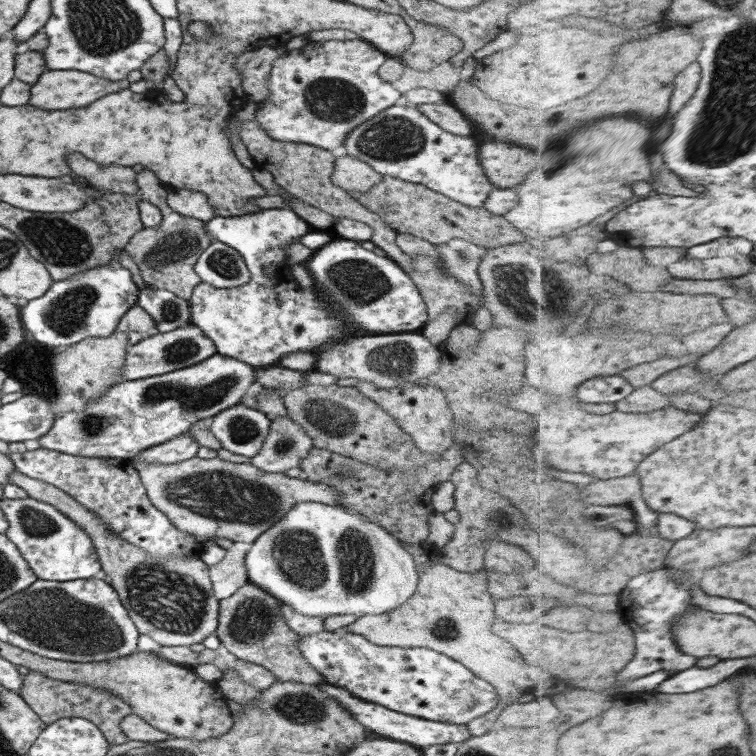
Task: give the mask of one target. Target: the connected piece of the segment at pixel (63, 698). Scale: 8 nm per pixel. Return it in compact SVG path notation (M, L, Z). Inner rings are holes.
M29 671L22 677L18 694L46 726L61 718L83 718L98 728L110 746L128 742L128 738L124 736L118 725L121 719L132 714L131 707L121 697L107 693L105 689L97 689L83 683L56 681L38 672Z

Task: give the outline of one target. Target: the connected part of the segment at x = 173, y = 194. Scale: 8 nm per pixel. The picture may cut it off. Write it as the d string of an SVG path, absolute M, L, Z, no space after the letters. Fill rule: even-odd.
M170 188L167 192L166 203L171 207L171 210L187 218L206 221L215 216L213 208L207 204L207 196L200 192Z

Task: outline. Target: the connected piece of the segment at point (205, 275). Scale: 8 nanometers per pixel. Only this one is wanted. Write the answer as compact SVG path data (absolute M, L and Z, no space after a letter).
M212 241L196 258L193 271L200 282L214 288L235 288L250 280L242 257L234 249L216 241Z

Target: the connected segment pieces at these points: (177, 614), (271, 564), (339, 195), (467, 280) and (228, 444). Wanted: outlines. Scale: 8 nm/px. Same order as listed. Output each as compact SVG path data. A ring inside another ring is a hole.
M16 470L9 473L9 483L22 488L29 498L54 506L64 518L75 522L87 534L97 554L100 569L109 576L109 584L127 610L127 616L138 634L149 636L159 646L189 646L199 644L214 632L218 623L218 600L210 587L208 565L203 564L195 554L173 556L158 564L139 546L111 534L103 522L99 522L84 506L55 486L29 478Z
M299 502L291 509L283 514L279 521L274 522L267 530L264 530L250 544L250 549L245 553L244 565L248 582L261 588L270 594L275 600L279 600L281 605L291 606L296 613L303 616L327 618L327 616L337 616L351 614L356 618L365 616L365 614L385 614L395 610L397 606L401 606L403 602L409 600L409 596L415 592L417 586L417 570L415 570L415 561L403 543L387 532L378 522L371 521L369 518L363 517L361 514L344 509L340 505L325 505L318 502Z
M245 124L241 126L241 130L237 132L245 150L249 153L255 167L259 170L265 170L271 174L273 182L279 187L284 188L290 195L313 206L331 214L337 218L358 220L359 222L367 224L371 227L373 233L374 246L385 253L387 258L395 262L403 271L412 270L410 266L409 257L395 245L396 238L395 230L391 230L377 214L373 214L361 206L355 199L351 199L347 192L335 186L331 182L330 176L334 168L334 157L330 151L313 146L301 145L295 142L277 141L267 136L267 132L257 126Z
M457 238L449 239L446 244L435 245L435 249L441 257L442 272L451 274L456 280L465 283L471 293L482 295L476 269L487 249Z
M235 404L210 417L209 430L221 448L250 459L261 448L269 424L263 412Z

